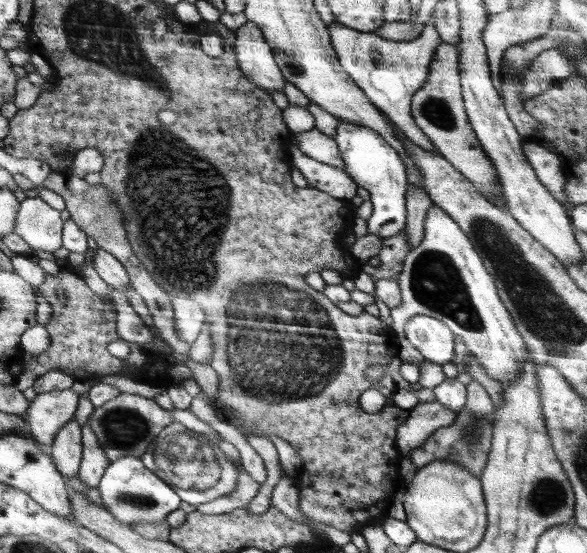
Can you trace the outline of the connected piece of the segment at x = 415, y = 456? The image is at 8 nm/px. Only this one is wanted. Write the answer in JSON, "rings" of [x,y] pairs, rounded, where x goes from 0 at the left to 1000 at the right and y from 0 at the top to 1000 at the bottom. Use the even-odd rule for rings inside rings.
{"rings":[[[790,738],[779,743],[775,761],[767,770],[741,778],[717,808],[700,814],[695,825],[710,848],[739,834],[770,834],[779,841],[792,843],[809,863],[816,864],[830,843],[838,783],[838,754],[809,752]]]}

